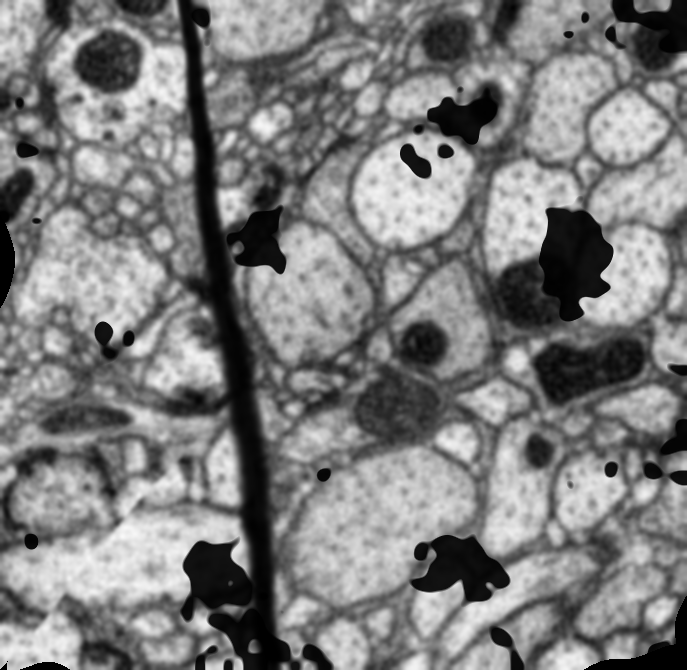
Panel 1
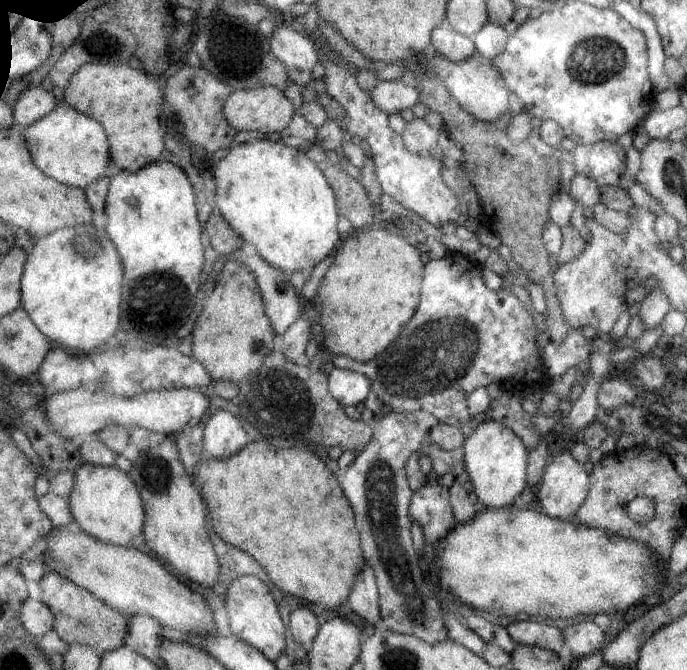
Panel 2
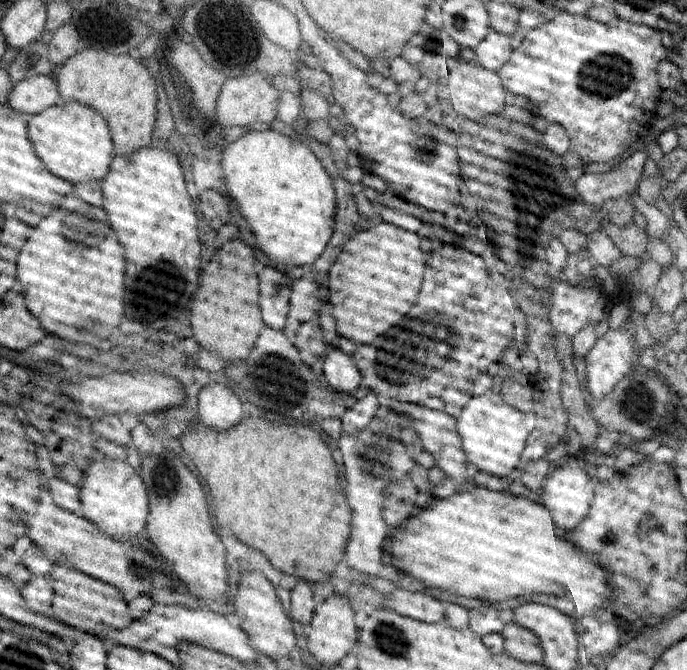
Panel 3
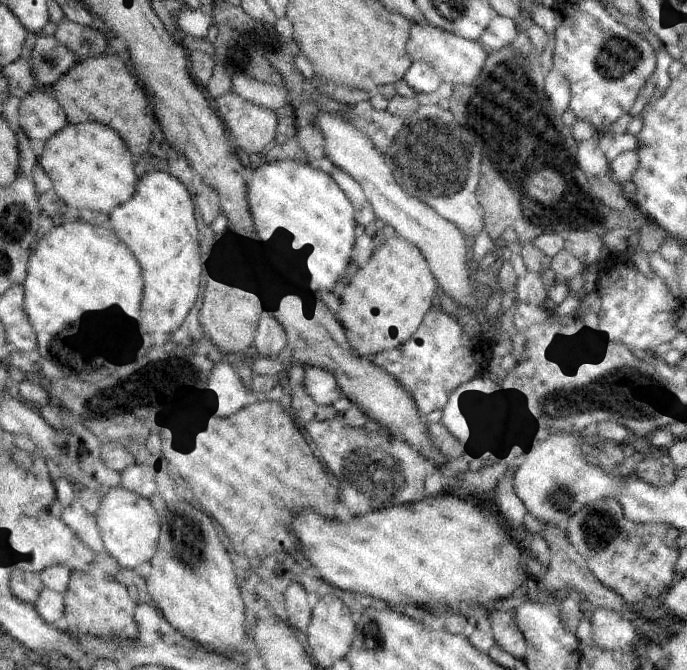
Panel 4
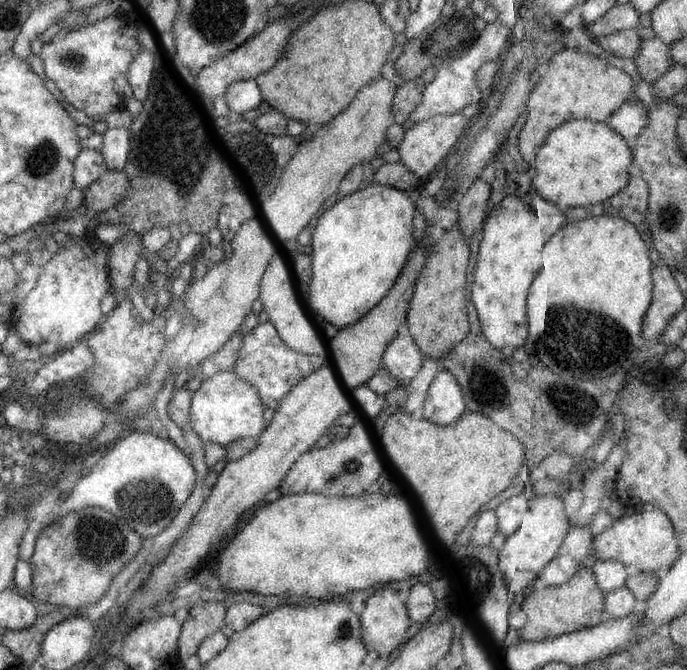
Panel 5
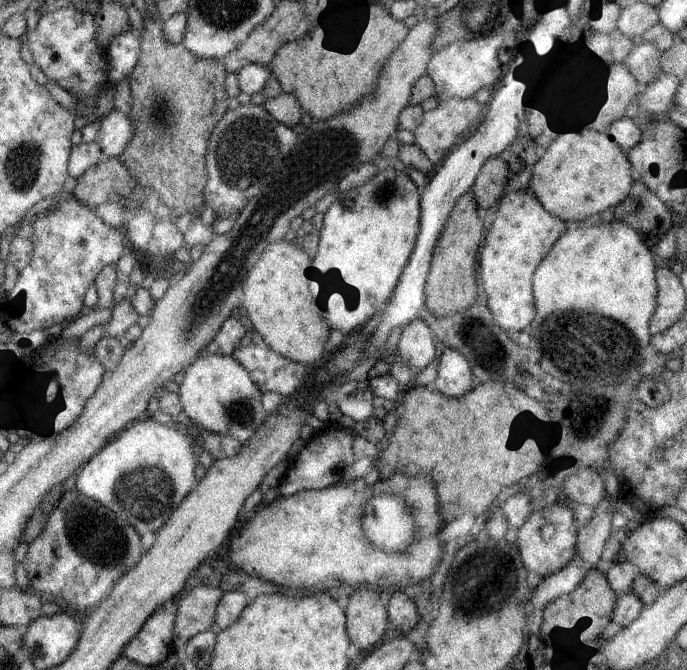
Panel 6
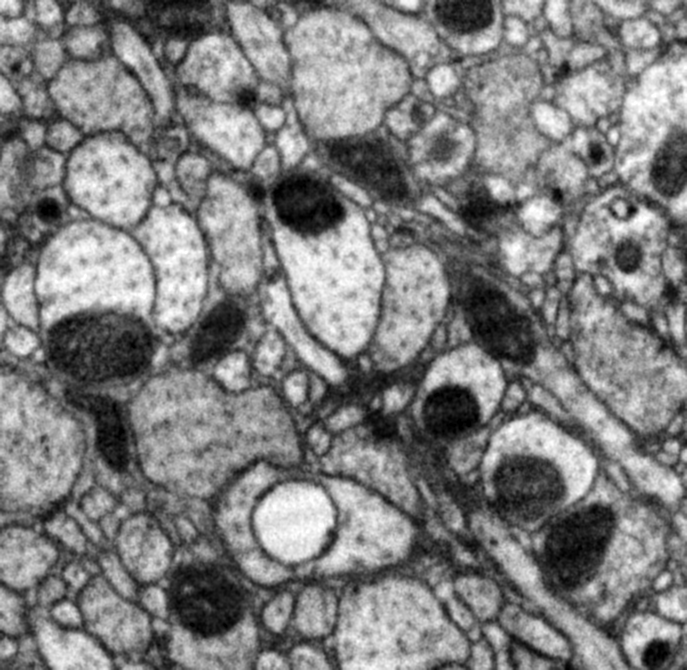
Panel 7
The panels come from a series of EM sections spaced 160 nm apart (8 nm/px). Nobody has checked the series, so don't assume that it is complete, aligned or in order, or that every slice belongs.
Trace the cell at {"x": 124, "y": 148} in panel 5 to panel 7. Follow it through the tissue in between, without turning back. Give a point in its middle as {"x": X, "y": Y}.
{"x": 551, "y": 121}

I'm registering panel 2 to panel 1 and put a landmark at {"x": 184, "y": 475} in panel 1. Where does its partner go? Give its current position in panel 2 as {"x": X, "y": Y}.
{"x": 538, "y": 489}

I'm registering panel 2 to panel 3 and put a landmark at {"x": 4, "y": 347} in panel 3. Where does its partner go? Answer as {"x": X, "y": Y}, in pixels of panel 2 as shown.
{"x": 7, "y": 361}

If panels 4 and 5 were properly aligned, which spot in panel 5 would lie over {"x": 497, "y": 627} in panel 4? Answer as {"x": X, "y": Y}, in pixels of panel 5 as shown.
{"x": 199, "y": 632}

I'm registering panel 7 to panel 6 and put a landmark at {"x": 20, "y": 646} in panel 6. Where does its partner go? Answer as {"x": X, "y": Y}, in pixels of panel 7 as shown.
{"x": 666, "y": 646}

